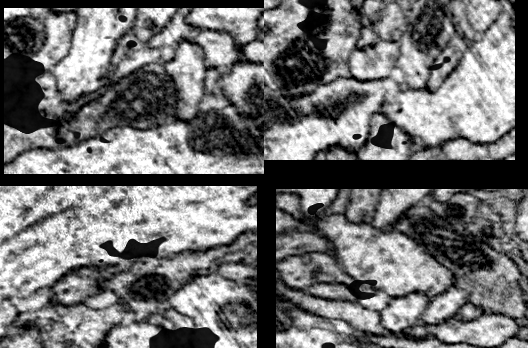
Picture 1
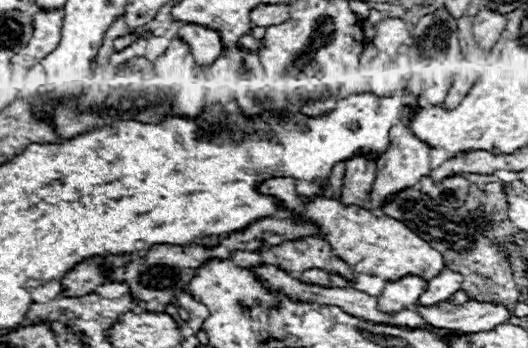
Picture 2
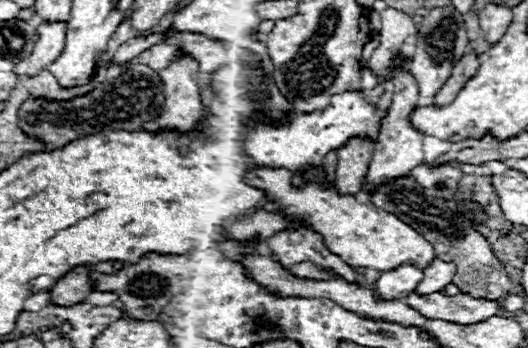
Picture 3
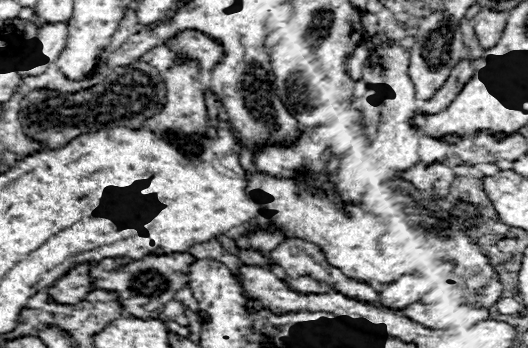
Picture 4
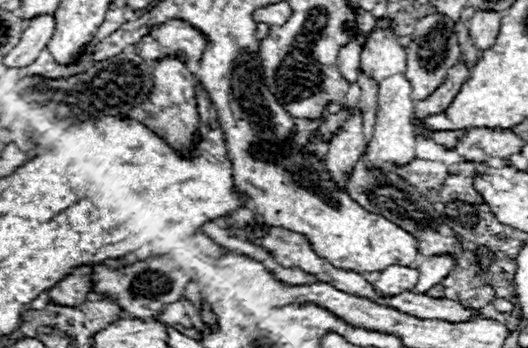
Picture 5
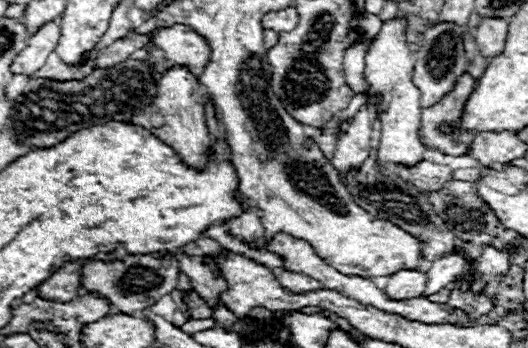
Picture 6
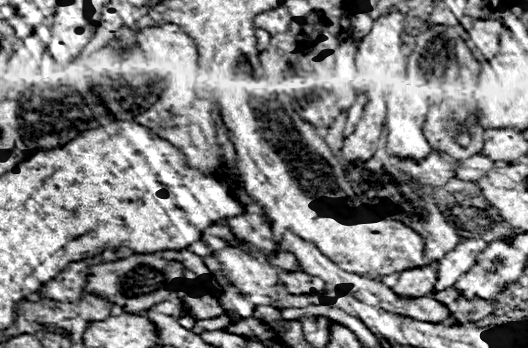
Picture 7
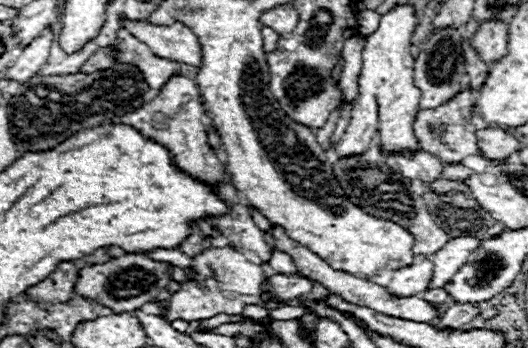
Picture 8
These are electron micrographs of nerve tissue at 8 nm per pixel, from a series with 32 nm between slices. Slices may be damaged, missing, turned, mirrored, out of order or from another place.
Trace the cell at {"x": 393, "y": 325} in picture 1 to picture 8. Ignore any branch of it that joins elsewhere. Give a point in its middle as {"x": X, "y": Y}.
{"x": 416, "y": 279}

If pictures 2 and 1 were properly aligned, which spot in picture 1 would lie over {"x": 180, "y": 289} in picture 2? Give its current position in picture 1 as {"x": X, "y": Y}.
{"x": 165, "y": 301}

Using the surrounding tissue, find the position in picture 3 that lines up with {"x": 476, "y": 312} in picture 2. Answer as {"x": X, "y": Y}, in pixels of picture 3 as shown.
{"x": 470, "y": 304}

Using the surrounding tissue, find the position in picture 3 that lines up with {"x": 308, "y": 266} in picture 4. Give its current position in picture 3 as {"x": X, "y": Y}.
{"x": 306, "y": 253}

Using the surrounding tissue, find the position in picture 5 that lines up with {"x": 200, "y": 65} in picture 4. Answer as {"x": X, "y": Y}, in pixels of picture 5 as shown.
{"x": 190, "y": 54}

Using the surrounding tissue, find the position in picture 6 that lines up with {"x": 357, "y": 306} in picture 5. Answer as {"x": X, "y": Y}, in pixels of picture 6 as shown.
{"x": 364, "y": 312}

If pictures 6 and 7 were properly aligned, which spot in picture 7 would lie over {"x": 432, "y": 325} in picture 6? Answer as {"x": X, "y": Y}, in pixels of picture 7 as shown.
{"x": 440, "y": 325}

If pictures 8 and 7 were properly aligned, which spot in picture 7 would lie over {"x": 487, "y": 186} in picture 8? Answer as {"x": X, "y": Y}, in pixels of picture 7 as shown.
{"x": 495, "y": 186}

